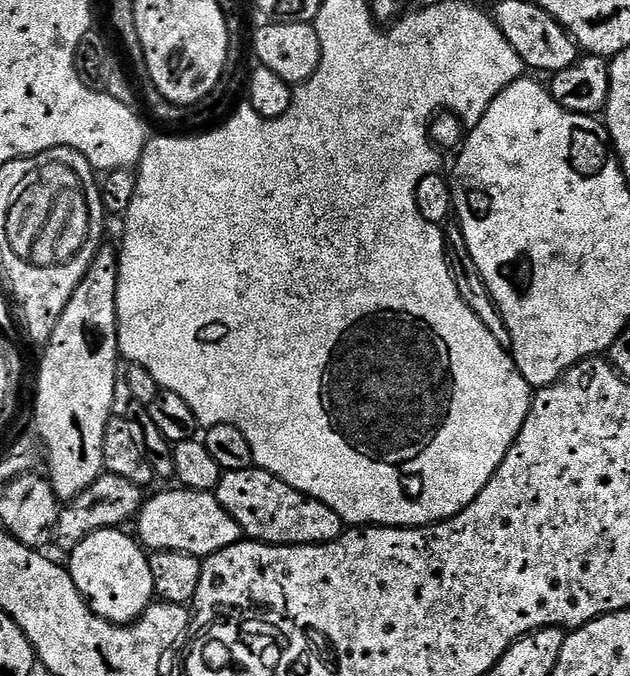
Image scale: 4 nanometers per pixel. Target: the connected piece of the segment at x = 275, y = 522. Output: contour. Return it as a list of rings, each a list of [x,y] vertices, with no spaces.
[[[255,466],[225,471],[214,495],[226,514],[238,522],[241,533],[258,544],[329,544],[346,530],[344,521],[330,506],[294,490],[274,474]]]

